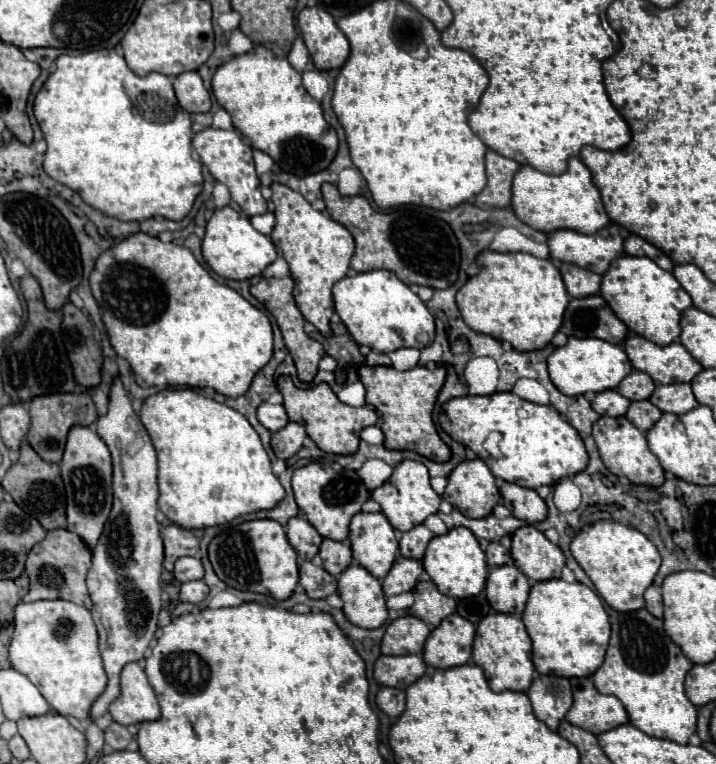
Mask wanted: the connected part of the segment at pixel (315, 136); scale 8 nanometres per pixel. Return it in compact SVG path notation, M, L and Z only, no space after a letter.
M254 46L242 56L230 58L212 78L212 92L218 104L230 112L234 128L240 130L252 148L266 152L282 170L308 176L322 172L334 160L326 148L328 124L320 104L304 90L300 72L284 56L274 56L264 46Z

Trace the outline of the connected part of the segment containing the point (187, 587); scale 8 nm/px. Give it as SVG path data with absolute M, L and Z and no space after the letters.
M194 580L194 582L184 582L180 588L180 600L182 602L202 602L208 596L208 586L204 580Z

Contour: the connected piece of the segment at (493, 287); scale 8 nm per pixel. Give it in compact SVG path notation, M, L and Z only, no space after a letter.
M494 250L480 252L476 256L476 266L480 272L468 278L456 294L456 304L464 322L476 332L510 342L520 352L540 350L550 344L570 302L558 268L550 260L532 254L500 254Z

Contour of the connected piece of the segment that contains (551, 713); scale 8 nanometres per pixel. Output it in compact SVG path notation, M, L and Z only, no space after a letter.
M540 674L534 678L526 694L532 702L534 716L542 720L550 730L558 730L560 720L572 706L572 688L568 678Z

